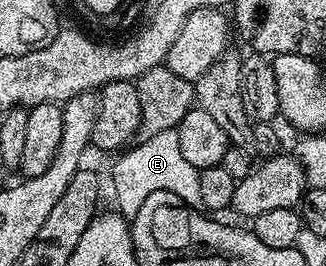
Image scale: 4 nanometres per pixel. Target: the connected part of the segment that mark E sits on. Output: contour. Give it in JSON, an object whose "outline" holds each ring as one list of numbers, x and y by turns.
{"outline":[[177,129,160,132,151,138,142,138,137,144,131,145,122,156,114,166,114,198,118,201,117,209,123,215,132,216,138,211,140,204,144,204,144,200,152,196,152,192,172,192,180,196,183,204,201,207,199,170,188,164,188,160,184,160,184,152,180,152]]}

